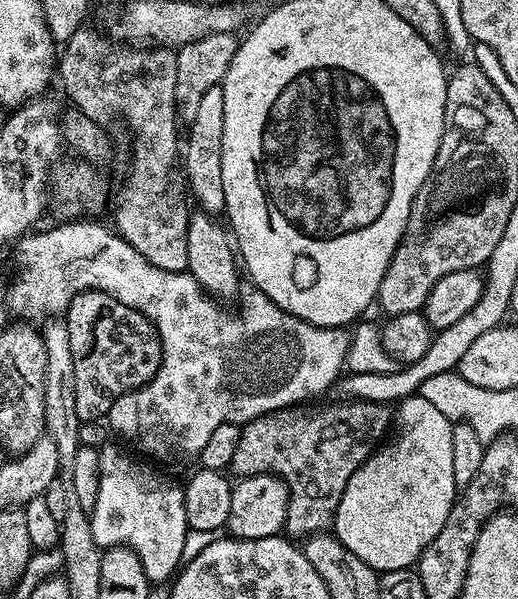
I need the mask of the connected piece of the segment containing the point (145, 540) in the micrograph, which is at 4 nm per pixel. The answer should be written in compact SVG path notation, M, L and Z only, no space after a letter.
M114 443L99 449L97 503L93 503L89 511L93 539L100 550L111 549L115 545L127 546L137 555L137 559L141 559L141 567L145 569L148 581L167 583L180 568L189 532L183 485L166 477L161 470L154 469L159 467L150 460L140 459L134 452L131 453L118 449Z

